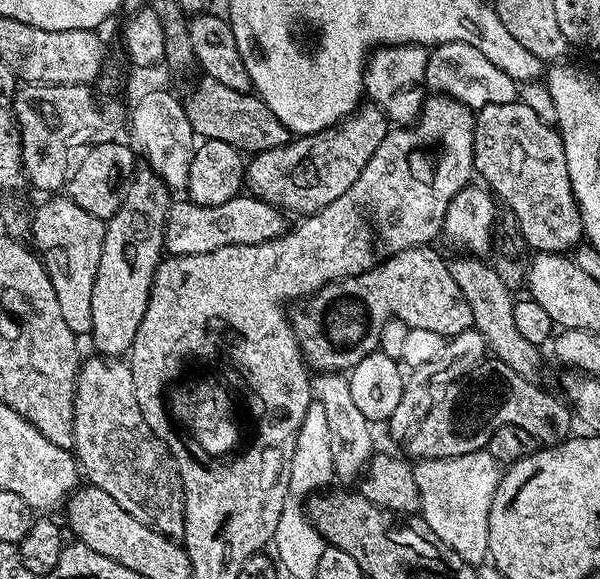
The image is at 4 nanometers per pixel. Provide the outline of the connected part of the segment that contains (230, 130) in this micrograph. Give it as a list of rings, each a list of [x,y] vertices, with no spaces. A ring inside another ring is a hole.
[[[202,75],[200,79],[194,86],[193,93],[183,100],[187,122],[191,122],[194,137],[227,142],[245,154],[275,150],[275,146],[289,143],[289,128],[283,126],[279,118],[275,118],[275,114],[263,103],[260,96],[233,90],[206,75]]]

